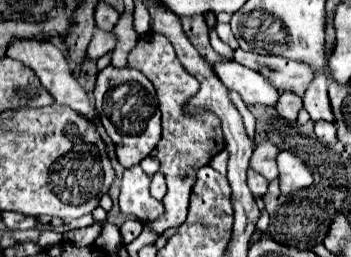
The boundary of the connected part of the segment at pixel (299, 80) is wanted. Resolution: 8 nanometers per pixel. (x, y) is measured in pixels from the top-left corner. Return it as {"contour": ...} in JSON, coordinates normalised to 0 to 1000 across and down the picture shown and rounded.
{"contour":[[[672,191],[667,237],[746,284],[752,300],[769,307],[769,323],[786,346],[809,339],[815,354],[838,354],[855,377],[895,300],[895,276],[877,268],[872,253],[855,253],[849,237],[821,237],[786,214],[735,214],[735,206],[701,206],[689,191]]]}

